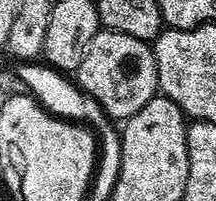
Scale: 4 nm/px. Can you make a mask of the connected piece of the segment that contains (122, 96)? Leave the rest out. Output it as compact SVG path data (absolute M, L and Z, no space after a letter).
M100 28L96 36L92 36L92 44L88 44L84 60L80 60L76 82L99 102L111 119L131 118L159 93L154 47L149 42L136 40L136 36Z

